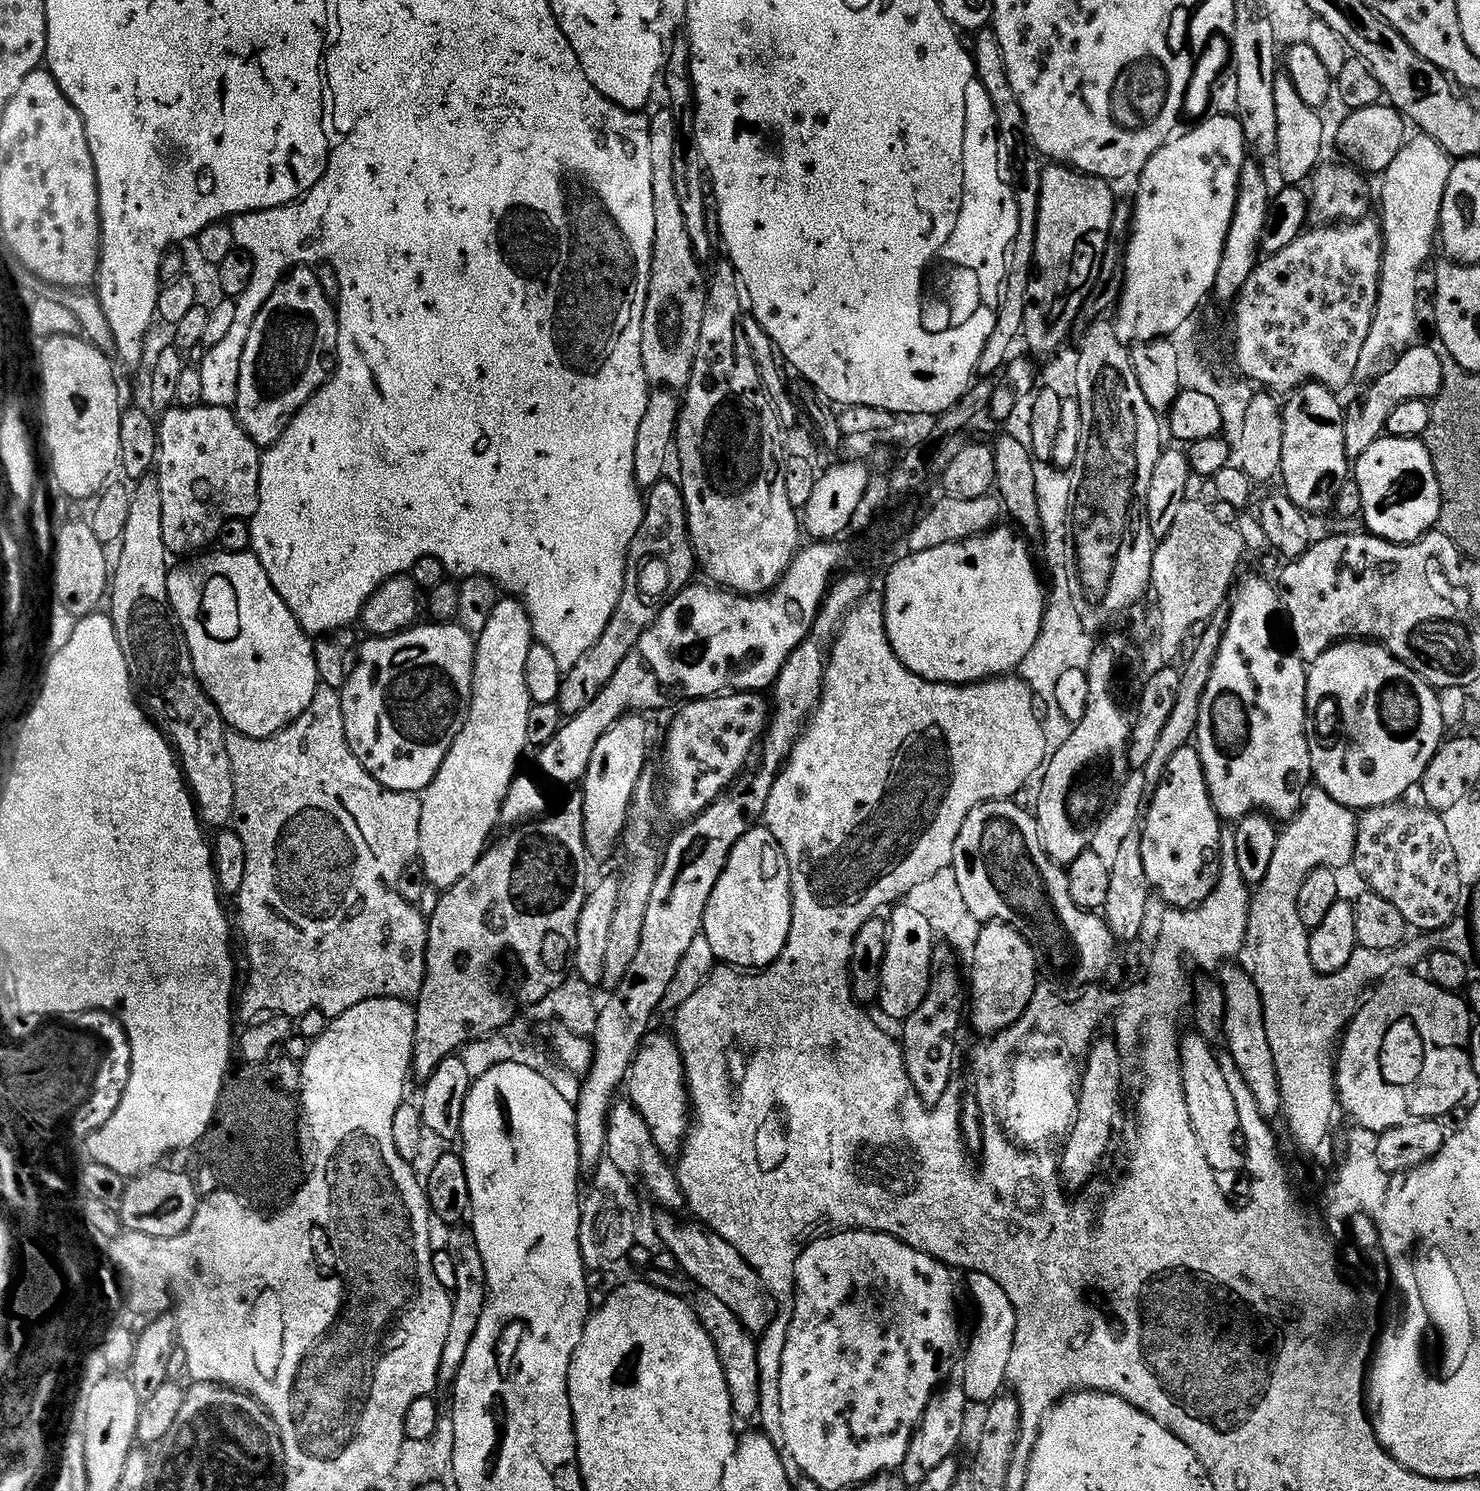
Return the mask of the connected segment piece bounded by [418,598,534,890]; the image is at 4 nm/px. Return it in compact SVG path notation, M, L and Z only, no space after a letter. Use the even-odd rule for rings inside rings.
M501 598L498 606L494 610L494 614L490 618L490 623L486 625L486 630L482 630L482 634L475 637L476 641L476 662L472 666L472 705L469 706L464 725L462 726L462 734L458 734L458 738L454 738L454 746L450 746L450 754L446 754L446 758L442 762L442 766L438 770L436 780L426 788L422 794L420 805L422 806L422 822L420 823L420 850L418 853L418 861L425 868L425 878L428 879L429 885L436 890L447 890L453 888L458 882L462 882L462 878L466 878L466 874L470 874L470 870L474 867L482 853L487 851L491 834L494 828L500 824L501 808L504 805L505 798L512 785L512 781L518 775L516 763L520 760L520 755L524 752L524 747L530 744L528 734L528 723L530 722L530 710L533 702L530 698L530 690L526 690L526 654L530 654L530 646L534 642L532 635L532 620L528 616L527 609L523 603L516 598Z

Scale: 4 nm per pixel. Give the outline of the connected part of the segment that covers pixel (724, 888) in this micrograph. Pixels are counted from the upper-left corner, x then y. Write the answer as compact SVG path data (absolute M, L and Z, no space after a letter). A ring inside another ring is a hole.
M767 826L750 829L734 846L706 906L702 934L716 960L737 970L769 968L782 954L792 929L790 862Z

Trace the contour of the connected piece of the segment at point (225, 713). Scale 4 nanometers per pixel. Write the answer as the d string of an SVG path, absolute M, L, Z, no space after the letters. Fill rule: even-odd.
M251 550L213 552L213 556L200 554L185 559L169 571L168 597L176 612L176 621L180 623L190 646L200 685L222 714L225 725L251 740L269 740L293 724L314 702L316 691L321 686L316 665L316 644L294 618L290 606L282 602L266 570L262 570L262 562L258 562Z

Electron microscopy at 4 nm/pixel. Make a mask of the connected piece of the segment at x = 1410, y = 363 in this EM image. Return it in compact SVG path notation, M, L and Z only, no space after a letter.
M1419 344L1405 348L1399 356L1395 357L1391 361L1390 367L1381 371L1371 381L1373 384L1365 394L1360 408L1354 409L1353 412L1351 409L1345 415L1344 433L1349 457L1358 458L1363 452L1370 450L1373 442L1381 439L1390 414L1394 414L1394 410L1398 410L1398 406L1402 406L1402 402L1431 401L1439 394L1444 381L1444 367L1440 361L1441 353L1427 348L1424 344Z

